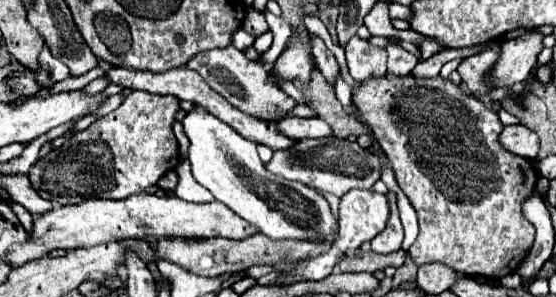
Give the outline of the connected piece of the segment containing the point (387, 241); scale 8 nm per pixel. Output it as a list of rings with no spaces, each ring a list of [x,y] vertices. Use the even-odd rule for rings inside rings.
[[[389,192],[387,194],[389,202],[391,202],[391,216],[389,222],[385,226],[383,232],[379,232],[373,240],[371,240],[371,250],[377,254],[391,254],[395,250],[401,248],[403,242],[403,228],[399,222],[399,212],[397,212],[397,204],[395,204],[395,194]]]

